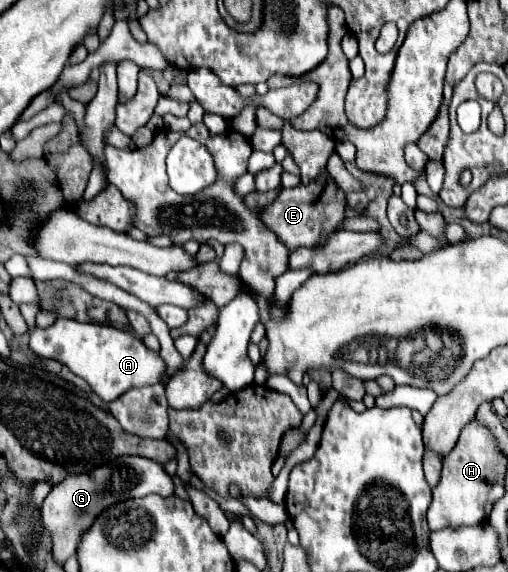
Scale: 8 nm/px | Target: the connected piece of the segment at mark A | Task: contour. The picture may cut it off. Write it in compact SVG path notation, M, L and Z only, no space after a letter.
M58 318L48 328L34 326L30 330L30 348L42 358L52 358L66 364L76 376L84 378L92 392L106 404L114 402L130 388L160 384L170 378L168 366L158 352L146 348L134 332L106 324Z

